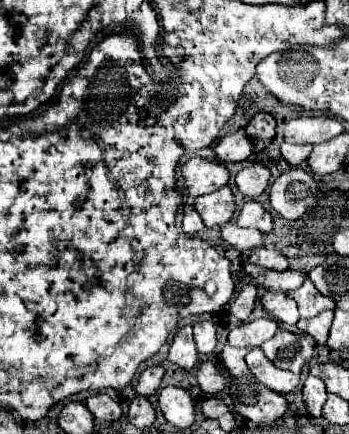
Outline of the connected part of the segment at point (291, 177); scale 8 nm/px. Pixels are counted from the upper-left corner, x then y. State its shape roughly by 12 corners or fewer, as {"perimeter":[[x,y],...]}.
{"perimeter":[[304,169],[282,173],[270,205],[284,219],[300,219],[316,203],[316,181]]}

